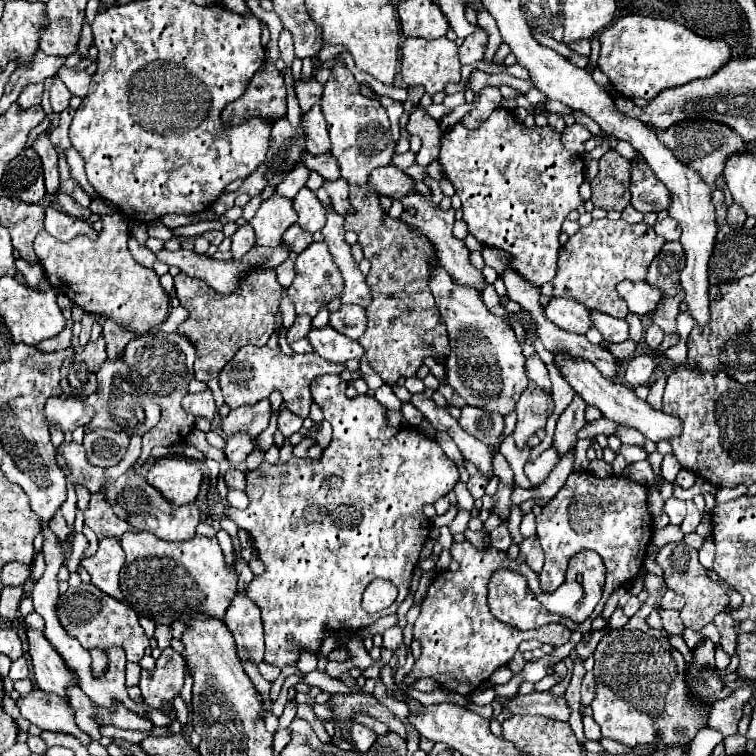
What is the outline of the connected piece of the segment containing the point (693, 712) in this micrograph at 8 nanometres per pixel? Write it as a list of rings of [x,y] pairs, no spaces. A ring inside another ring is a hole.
[[[652,573],[645,575],[645,588],[649,592],[649,598],[643,602],[643,606],[637,610],[635,616],[625,624],[621,630],[611,630],[597,646],[595,650],[595,680],[597,680],[597,698],[593,700],[593,718],[601,728],[601,734],[605,738],[611,738],[615,742],[627,744],[627,746],[689,746],[695,734],[705,726],[709,718],[709,708],[703,702],[697,702],[693,694],[689,692],[685,674],[687,674],[687,662],[683,660],[681,652],[671,646],[667,638],[661,636],[661,630],[649,628],[645,618],[659,606],[659,598],[665,592],[663,580]]]

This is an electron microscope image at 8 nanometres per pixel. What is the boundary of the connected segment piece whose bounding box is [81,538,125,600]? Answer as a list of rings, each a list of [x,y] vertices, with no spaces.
[[[101,538],[99,550],[91,558],[83,558],[81,566],[89,572],[91,582],[109,594],[115,600],[123,600],[123,594],[119,590],[119,570],[123,566],[125,554],[121,550],[121,544],[117,538]]]

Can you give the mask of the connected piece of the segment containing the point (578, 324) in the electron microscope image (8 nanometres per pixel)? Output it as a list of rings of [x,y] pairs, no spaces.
[[[553,298],[545,308],[545,314],[555,326],[573,334],[587,334],[587,330],[593,328],[591,312],[585,308],[585,304],[571,298]]]

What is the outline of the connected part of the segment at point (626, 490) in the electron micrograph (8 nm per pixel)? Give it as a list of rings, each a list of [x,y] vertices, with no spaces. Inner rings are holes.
[[[571,472],[557,496],[543,506],[537,516],[537,538],[545,552],[545,566],[541,570],[541,586],[545,592],[553,592],[565,582],[569,560],[581,550],[595,550],[607,568],[601,602],[583,623],[577,624],[575,630],[581,634],[589,632],[591,622],[601,615],[613,590],[639,574],[651,536],[653,518],[647,512],[647,488],[625,476],[599,478],[591,472]]]

